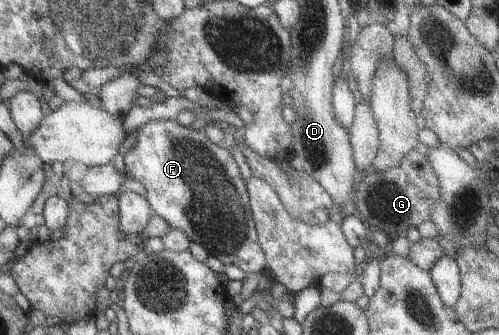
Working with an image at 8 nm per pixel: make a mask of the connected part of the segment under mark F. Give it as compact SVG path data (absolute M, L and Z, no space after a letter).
M175 119L147 121L134 128L135 142L122 154L124 170L127 176L134 178L143 186L143 197L149 202L152 214L163 218L172 230L183 232L189 242L201 244L209 256L215 256L224 264L235 264L244 274L263 271L265 258L259 244L250 213L245 182L231 153L217 143L210 142L203 129L181 126Z

